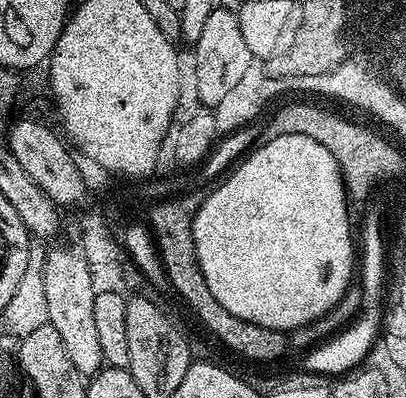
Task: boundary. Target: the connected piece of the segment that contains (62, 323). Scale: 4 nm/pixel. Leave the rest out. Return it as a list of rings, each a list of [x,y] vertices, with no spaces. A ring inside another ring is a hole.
[[[73,244],[49,249],[44,256],[44,275],[48,325],[58,331],[58,337],[62,339],[74,368],[78,368],[78,372],[85,376],[97,374],[106,365],[94,325],[94,300],[97,292],[90,280],[89,265],[86,264],[86,256],[80,246]]]

